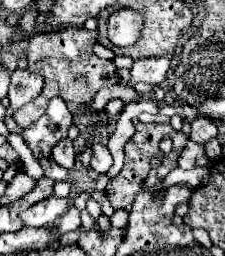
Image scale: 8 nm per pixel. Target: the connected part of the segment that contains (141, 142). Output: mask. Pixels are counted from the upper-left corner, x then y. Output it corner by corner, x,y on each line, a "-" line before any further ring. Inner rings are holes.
138,123
134,137
124,145
124,155
126,155
124,167
122,167
122,171
114,179
108,181
108,187
106,187
106,195
108,195
110,203
112,203
112,207
114,209
130,209
136,193
140,193
144,189
142,187
142,181
146,179
146,175
152,169
150,159
152,157
160,157
162,163
156,167
156,173
158,173
158,179
164,179
172,169
178,167
178,153
182,153
182,149
184,149
186,143
188,143
188,135
184,131
176,131
168,123
-
164,137
170,137
172,143
174,143
172,155
164,155
160,151
160,147
158,147
160,145
160,139
164,139

